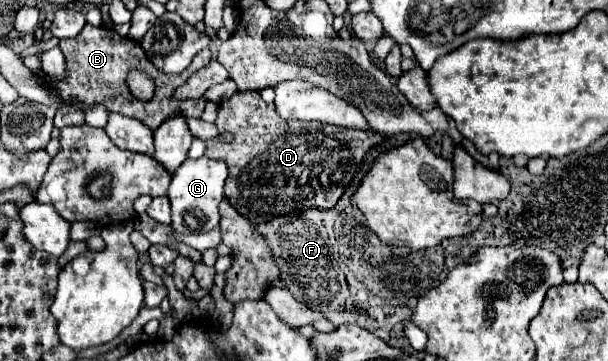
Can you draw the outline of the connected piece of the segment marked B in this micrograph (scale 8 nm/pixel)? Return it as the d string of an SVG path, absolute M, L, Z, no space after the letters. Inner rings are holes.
M86 24L82 28L80 36L72 39L62 39L58 46L62 50L64 58L66 58L66 78L42 78L42 80L52 90L56 90L64 100L70 100L74 106L78 106L82 110L88 110L96 104L104 104L108 108L108 112L118 112L122 116L138 118L150 130L156 130L164 120L168 120L176 114L186 116L186 118L200 118L200 114L204 110L204 104L206 104L204 96L202 98L192 98L192 100L178 100L174 96L174 90L180 84L184 84L196 70L210 64L212 52L208 48L204 52L200 52L200 56L196 56L196 60L192 60L192 64L182 74L174 76L174 74L160 72L148 60L146 52L142 50L142 46L138 42L122 38L110 28L102 28L102 26L96 28L96 26ZM130 68L144 68L156 80L156 96L154 96L152 102L140 102L134 96L130 96L130 92L124 84L124 76L128 74Z

